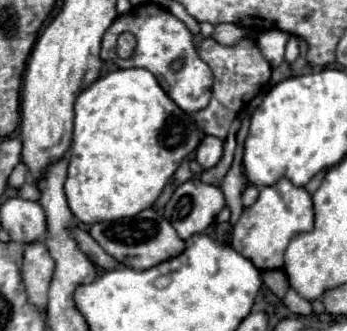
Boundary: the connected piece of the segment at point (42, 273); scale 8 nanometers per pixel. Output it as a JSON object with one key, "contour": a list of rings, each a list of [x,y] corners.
{"contour":[[[43,241],[25,243],[23,255],[23,283],[27,289],[29,303],[35,305],[39,311],[45,311],[47,305],[47,291],[53,277],[55,261],[51,259]]]}

